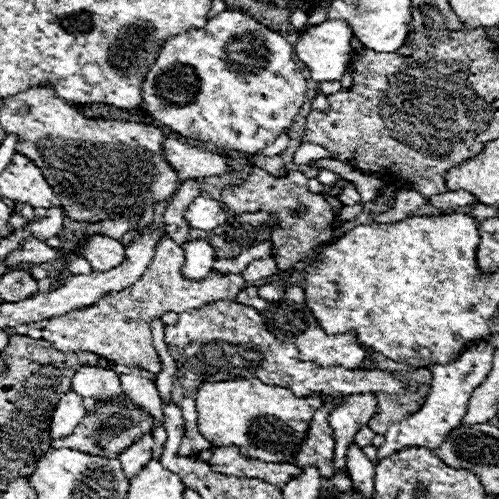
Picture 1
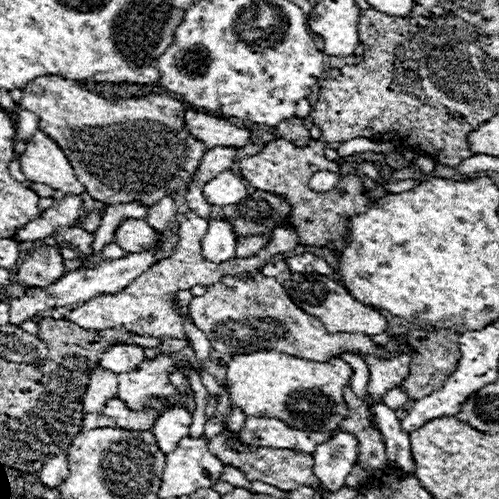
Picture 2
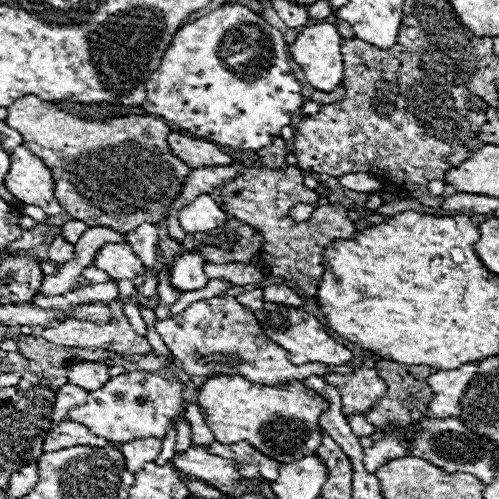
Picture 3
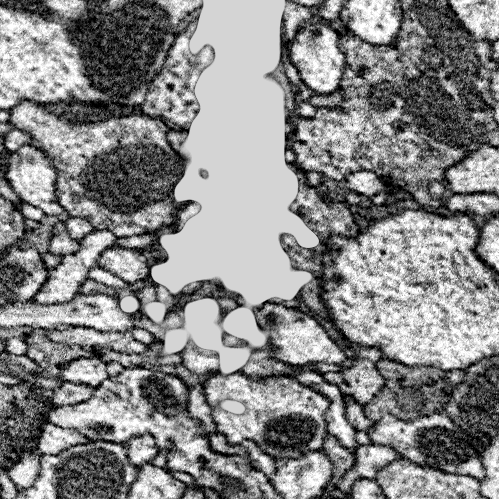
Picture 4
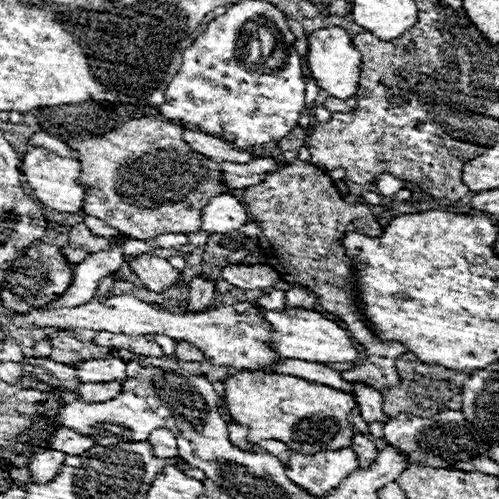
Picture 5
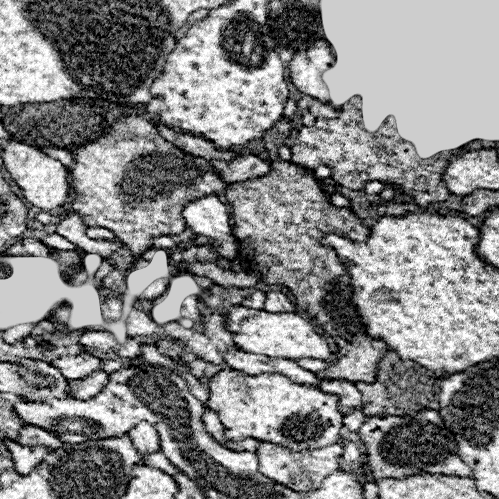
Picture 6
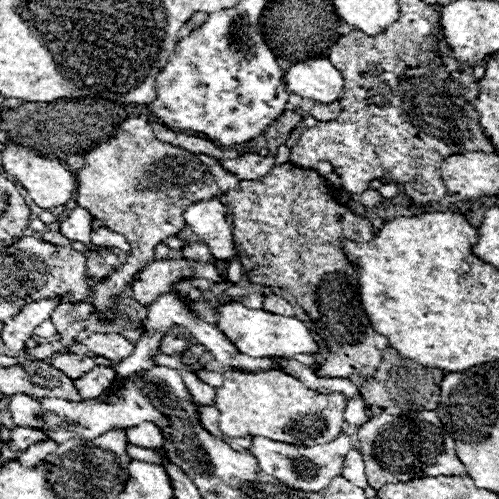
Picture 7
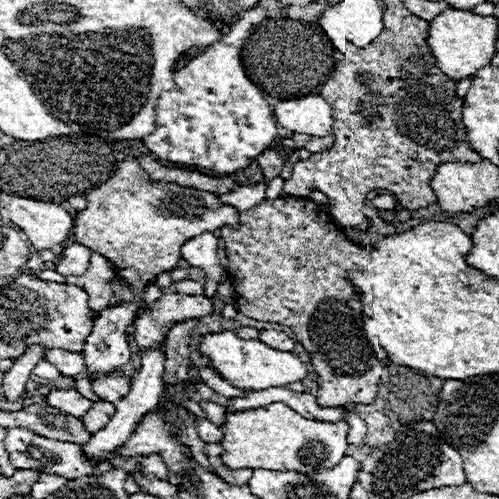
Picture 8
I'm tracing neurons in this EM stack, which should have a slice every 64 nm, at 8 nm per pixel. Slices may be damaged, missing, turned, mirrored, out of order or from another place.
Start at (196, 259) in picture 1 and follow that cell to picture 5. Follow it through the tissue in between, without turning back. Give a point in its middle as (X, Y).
(202, 291)

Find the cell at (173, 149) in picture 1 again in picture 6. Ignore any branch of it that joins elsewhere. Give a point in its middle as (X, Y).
(201, 147)

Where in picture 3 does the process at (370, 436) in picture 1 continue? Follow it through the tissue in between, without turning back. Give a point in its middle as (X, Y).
(360, 427)

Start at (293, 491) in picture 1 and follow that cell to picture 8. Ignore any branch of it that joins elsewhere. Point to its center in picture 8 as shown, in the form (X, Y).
(322, 498)

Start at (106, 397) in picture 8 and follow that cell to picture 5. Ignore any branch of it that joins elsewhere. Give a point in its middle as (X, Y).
(141, 345)

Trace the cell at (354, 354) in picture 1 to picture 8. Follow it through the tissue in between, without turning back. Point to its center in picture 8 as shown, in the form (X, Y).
(250, 365)

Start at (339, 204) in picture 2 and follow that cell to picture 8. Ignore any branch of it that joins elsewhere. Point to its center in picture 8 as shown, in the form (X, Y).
(287, 267)

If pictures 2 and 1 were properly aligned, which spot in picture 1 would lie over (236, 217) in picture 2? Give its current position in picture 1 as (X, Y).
(213, 243)

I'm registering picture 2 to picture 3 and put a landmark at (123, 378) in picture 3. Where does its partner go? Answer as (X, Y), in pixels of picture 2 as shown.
(153, 356)

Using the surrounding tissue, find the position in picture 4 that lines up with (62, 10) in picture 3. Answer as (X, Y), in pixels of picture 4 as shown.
(62, 10)

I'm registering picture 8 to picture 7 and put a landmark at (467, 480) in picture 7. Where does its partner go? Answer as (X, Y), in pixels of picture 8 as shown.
(470, 489)

